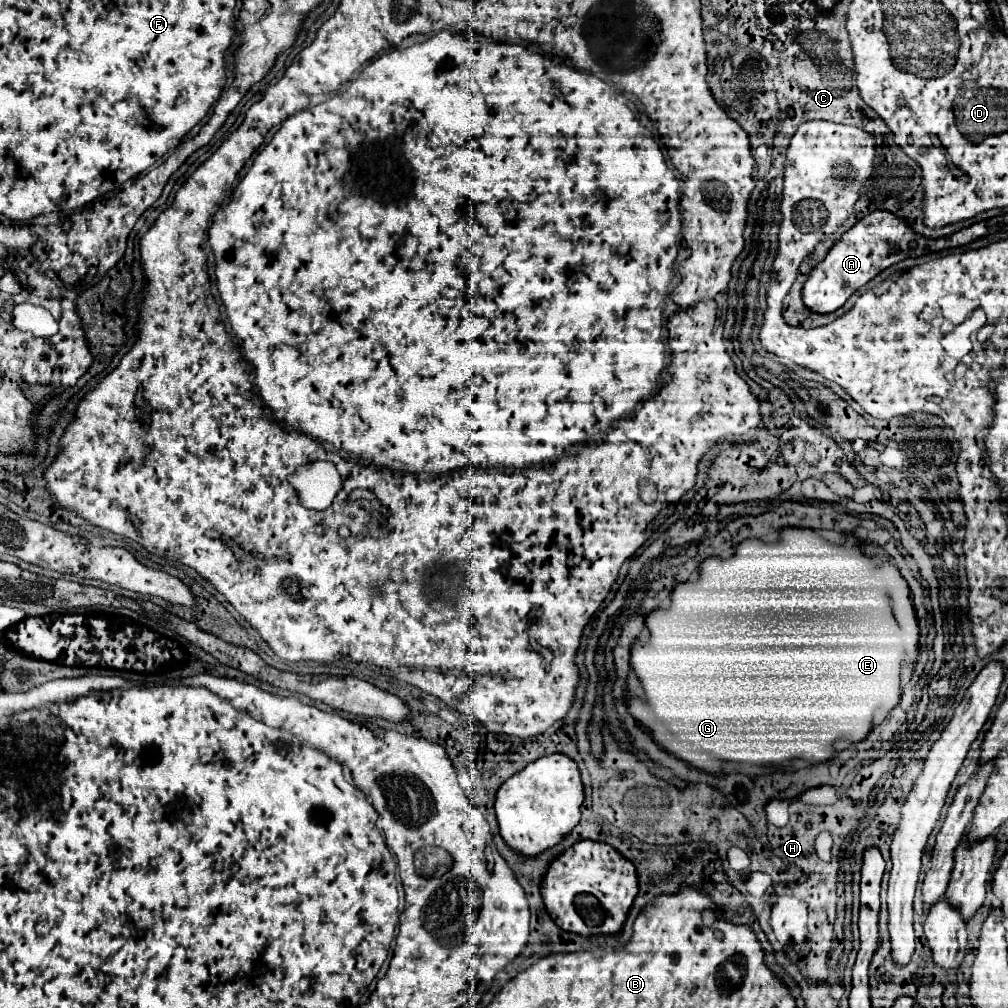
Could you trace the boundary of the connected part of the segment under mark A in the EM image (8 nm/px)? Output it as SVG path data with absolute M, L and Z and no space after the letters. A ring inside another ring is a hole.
M874 210L872 214L864 216L856 226L852 226L846 234L840 236L840 240L832 246L832 250L826 254L826 258L810 272L810 276L802 288L804 304L818 314L834 312L858 288L862 288L866 282L870 282L884 268L888 268L904 258L910 258L910 256L922 256L926 252L954 248L954 246L962 246L962 244L974 240L974 232L968 234L966 230L956 232L952 238L938 238L938 240L930 240L924 236L920 238L912 230L912 226L906 222L908 220L904 220L892 212L886 212L886 210Z

